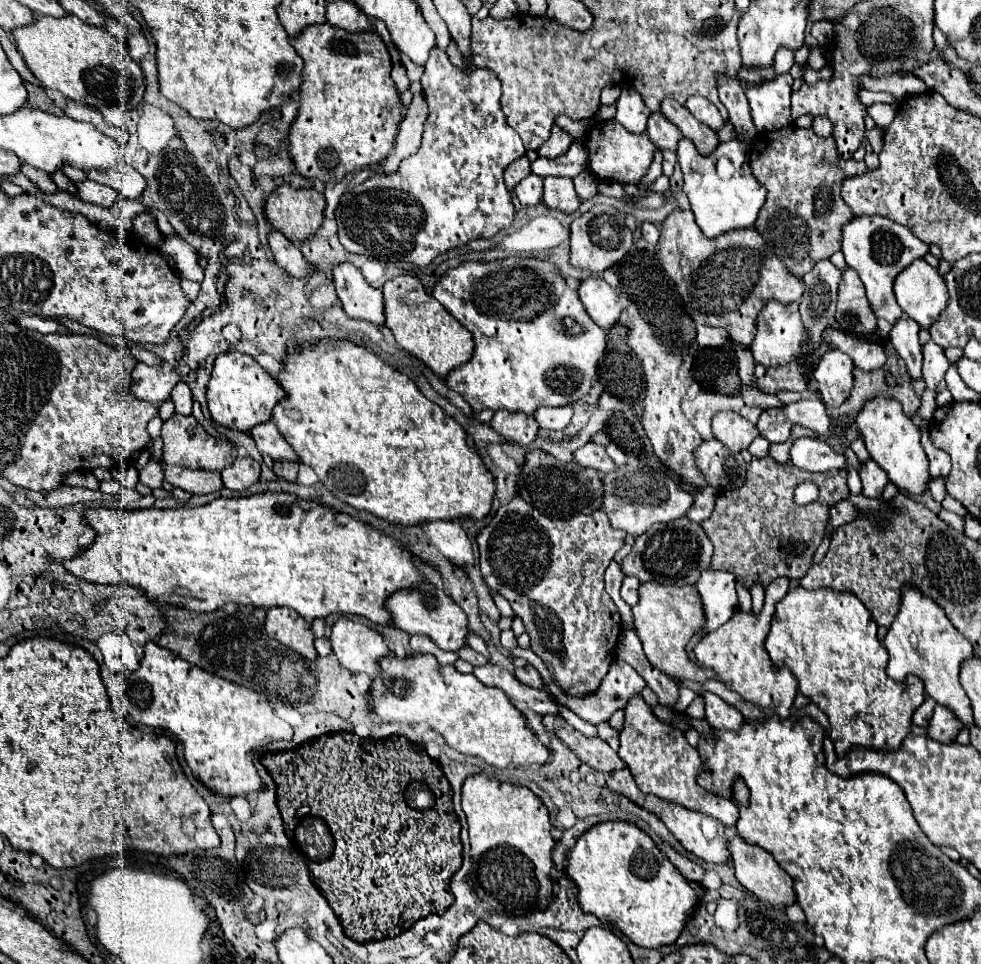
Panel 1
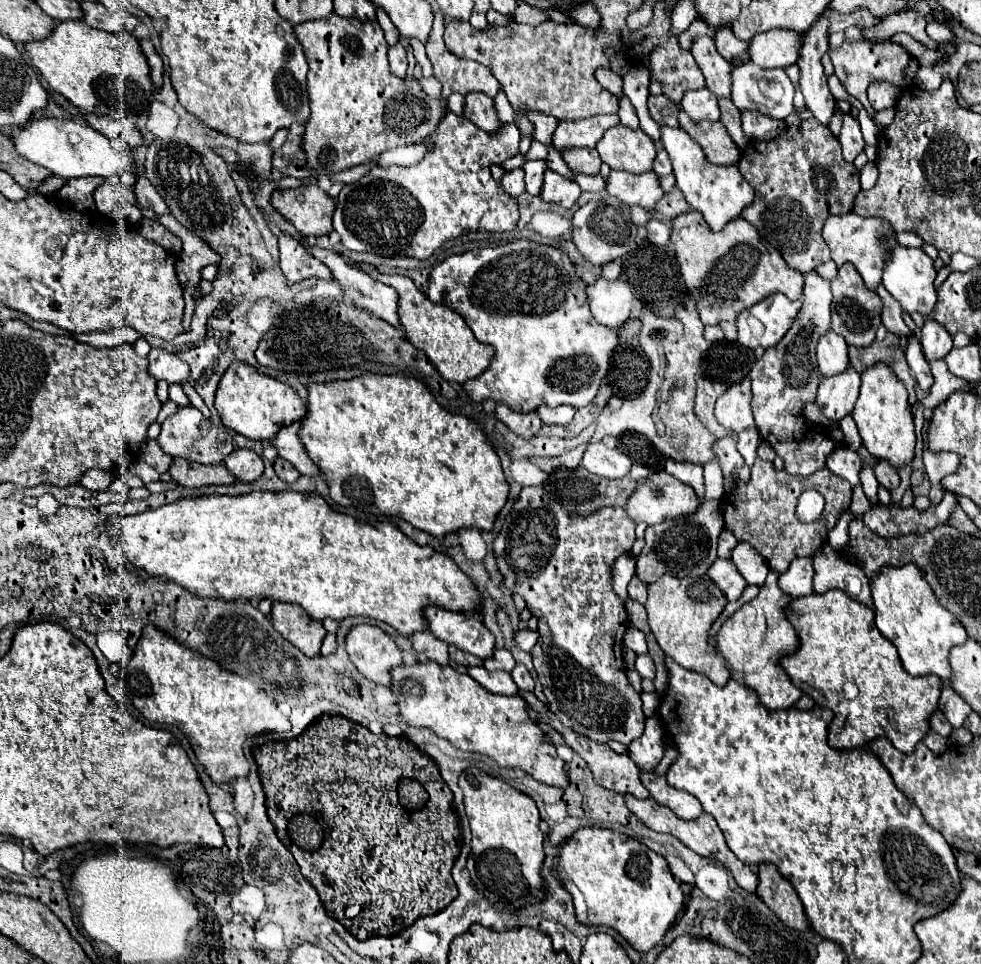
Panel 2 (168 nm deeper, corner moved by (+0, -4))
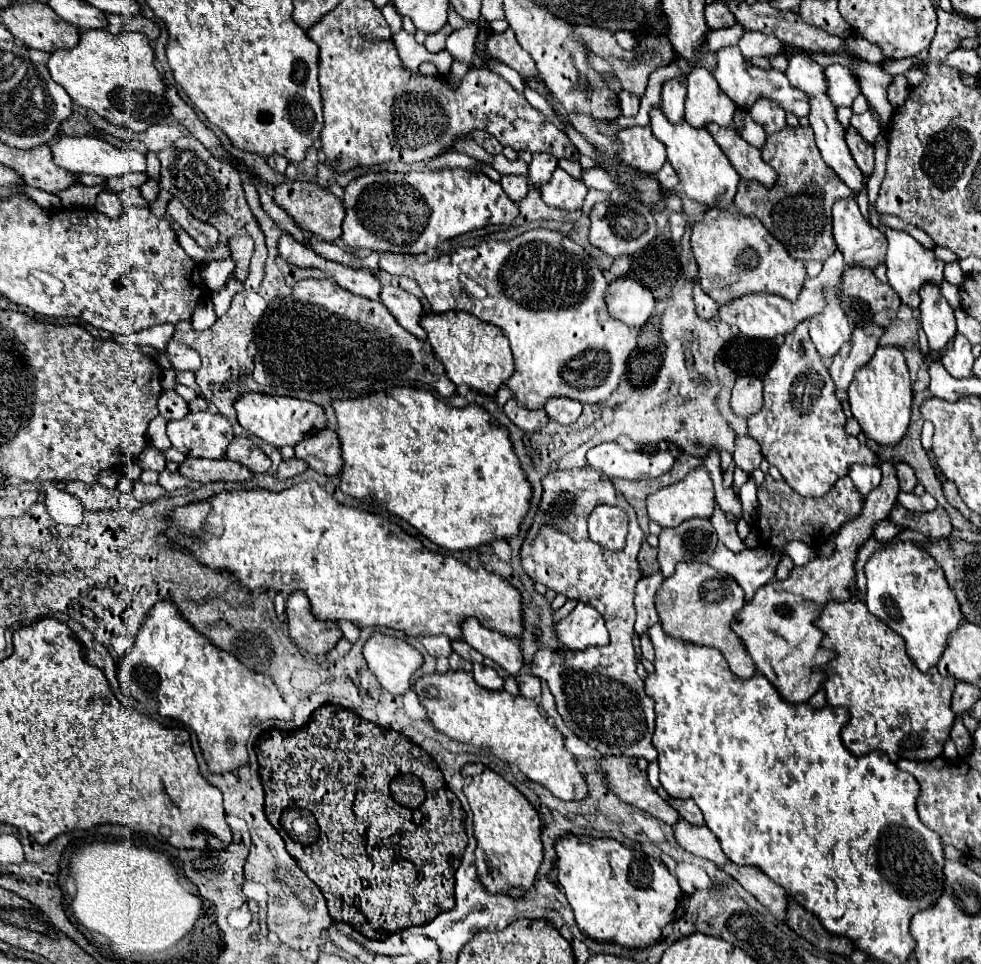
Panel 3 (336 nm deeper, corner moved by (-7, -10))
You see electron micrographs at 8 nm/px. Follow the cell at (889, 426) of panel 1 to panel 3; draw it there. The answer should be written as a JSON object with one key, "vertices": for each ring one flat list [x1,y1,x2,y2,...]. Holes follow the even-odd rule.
{"vertices":[[877,348,871,362,855,372,855,378,849,386,849,404,855,420,859,422,861,430,871,438,873,442,881,446,893,446,899,444,909,428,911,418,911,378,905,364,905,358,899,348]]}

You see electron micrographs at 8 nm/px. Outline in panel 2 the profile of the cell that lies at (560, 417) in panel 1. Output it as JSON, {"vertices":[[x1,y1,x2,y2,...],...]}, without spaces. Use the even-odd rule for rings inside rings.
{"vertices":[[538,406,536,410,542,418,544,424,570,424,572,418,574,418,574,408,572,406,556,406,556,408,550,408,550,406]]}

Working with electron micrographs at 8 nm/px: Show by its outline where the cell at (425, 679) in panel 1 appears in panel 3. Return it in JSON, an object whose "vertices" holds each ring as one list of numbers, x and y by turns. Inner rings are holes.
{"vertices":[[471,672,425,674,413,686,419,702,427,710,429,722,451,740,489,750,507,764,515,764,529,780,545,786,561,800,581,800,587,796,587,784,575,758,565,750,561,732,547,722,533,700,511,696,509,692,491,692,473,680]]}

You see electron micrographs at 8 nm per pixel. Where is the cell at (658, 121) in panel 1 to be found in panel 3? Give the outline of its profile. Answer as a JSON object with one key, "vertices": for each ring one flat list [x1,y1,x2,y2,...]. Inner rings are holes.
{"vertices":[[667,80,667,82,663,84,659,108,663,108,663,114,665,114,667,118,671,118,671,122,683,120,685,94,687,94,687,88,681,86,677,80]]}

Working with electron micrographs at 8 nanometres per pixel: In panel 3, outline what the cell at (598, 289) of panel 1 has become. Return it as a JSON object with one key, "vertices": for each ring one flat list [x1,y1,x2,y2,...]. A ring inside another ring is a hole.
{"vertices":[[633,278,613,280,605,292,605,302,611,316,631,328,641,328,655,308,653,294]]}

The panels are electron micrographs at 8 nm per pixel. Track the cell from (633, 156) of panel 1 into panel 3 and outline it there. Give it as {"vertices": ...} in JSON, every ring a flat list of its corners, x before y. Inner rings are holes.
{"vertices":[[633,126,625,128,617,134,619,140,619,158,647,174,657,174,657,170,665,164,667,152,663,142,659,142,649,128]]}

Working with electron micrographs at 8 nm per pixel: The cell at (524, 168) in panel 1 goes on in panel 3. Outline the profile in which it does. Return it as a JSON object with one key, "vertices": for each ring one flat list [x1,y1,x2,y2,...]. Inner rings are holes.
{"vertices":[[501,176,501,186,513,202,519,202,519,200,523,200,523,196,527,196,527,178,525,176]]}

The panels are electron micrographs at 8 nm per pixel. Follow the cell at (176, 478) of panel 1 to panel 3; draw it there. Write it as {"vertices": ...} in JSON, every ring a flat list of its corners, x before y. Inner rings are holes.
{"vertices":[[185,458,183,464,179,464,179,474,187,480,193,480,193,482,245,482,245,480,251,480,253,474,239,462,233,462,233,460,207,460,207,458]]}

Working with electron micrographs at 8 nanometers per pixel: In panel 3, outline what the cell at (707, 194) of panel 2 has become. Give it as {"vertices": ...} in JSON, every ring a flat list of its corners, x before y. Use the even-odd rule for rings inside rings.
{"vertices":[[655,106,651,110,651,130,667,146,667,160,675,168,687,198,691,198,697,204,705,204,709,208,733,206,733,198,737,194,737,186,741,178,705,128,691,128,687,122,671,124,663,116,659,106]]}

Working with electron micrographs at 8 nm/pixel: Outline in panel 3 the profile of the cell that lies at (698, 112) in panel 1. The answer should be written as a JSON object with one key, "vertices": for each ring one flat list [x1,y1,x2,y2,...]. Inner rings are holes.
{"vertices":[[693,68,687,76,687,100,685,100,685,120,695,128,703,128,709,122,719,126,733,124,735,102,715,84,715,78,705,68]]}

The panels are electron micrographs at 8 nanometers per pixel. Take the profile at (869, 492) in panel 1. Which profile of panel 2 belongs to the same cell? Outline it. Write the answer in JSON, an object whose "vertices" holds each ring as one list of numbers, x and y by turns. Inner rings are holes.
{"vertices":[[880,460,880,462,874,466,874,472,876,472,876,478,878,478,880,486,884,486,886,490,898,488,898,484,900,484,898,470,896,470,888,460]]}

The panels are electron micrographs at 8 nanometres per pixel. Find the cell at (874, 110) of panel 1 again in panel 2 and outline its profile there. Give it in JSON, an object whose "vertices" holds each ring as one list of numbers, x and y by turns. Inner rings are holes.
{"vertices":[[872,82,868,86,868,100,872,104,872,108,878,112,882,108,890,108,896,104,896,98,900,94,900,88,888,84,888,82]]}

